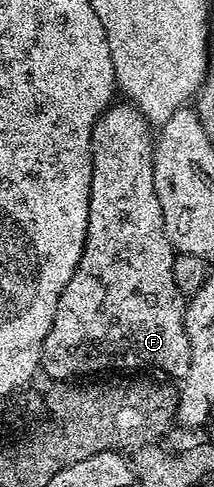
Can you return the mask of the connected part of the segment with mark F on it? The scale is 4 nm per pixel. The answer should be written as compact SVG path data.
M118 104L110 105L109 109L101 114L101 118L95 124L93 129L93 171L91 172L91 200L89 201L89 211L87 212L87 240L83 244L83 256L79 256L79 268L75 268L75 276L71 276L71 281L68 282L67 288L63 288L63 296L59 296L59 304L55 308L55 320L51 324L51 332L47 332L47 340L43 344L43 352L41 353L41 370L49 378L54 378L52 381L57 384L65 384L70 380L85 380L90 376L101 376L104 370L117 370L120 366L126 366L126 371L129 372L153 372L149 370L162 370L165 375L173 380L180 380L187 376L187 368L191 368L191 344L187 340L187 328L185 327L185 303L186 295L182 294L181 290L175 284L175 276L173 275L173 259L175 251L173 246L167 240L167 232L165 231L165 221L163 220L163 208L159 208L159 196L155 196L155 172L153 171L153 143L154 135L151 133L151 123L146 120L141 111L136 105L125 104L129 106L117 106Z

